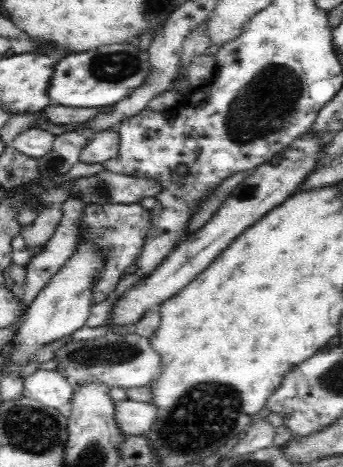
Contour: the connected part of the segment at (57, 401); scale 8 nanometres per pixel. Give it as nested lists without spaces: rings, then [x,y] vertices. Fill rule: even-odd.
[[[35,369],[23,380],[26,396],[44,406],[65,409],[72,400],[73,388],[63,373],[53,370]]]

